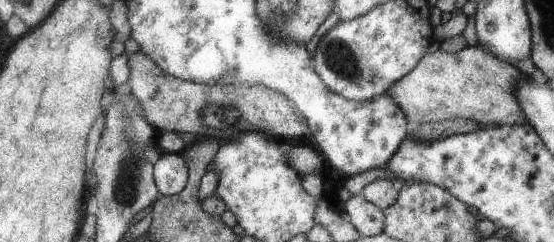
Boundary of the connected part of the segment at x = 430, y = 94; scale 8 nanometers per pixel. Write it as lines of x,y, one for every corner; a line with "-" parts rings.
468,45
464,49
461,49
461,51
458,51
458,53
446,53
446,51
442,51
442,49
428,53
428,55
424,56
423,59
419,61
419,64
416,65
416,67
410,73
407,73
407,75
404,76
402,80
396,81
396,83
392,85
391,89
388,89
388,91
386,91
386,95
394,99
394,101
396,101
396,105
399,105
400,109
403,109
403,112
406,114
407,120
411,123
411,125
428,122
439,122
454,118
472,119
472,121
478,121
479,125
485,126
488,126
490,124
500,126
524,125
527,123
527,117
524,117
523,108
519,104
519,98
516,97
515,92
516,89
518,89
518,85
520,85
520,83
524,83
524,81
528,81
529,78
533,78
534,80
534,77
530,77
524,72
521,72
513,64
511,65
504,60
495,58
490,52
483,50
480,46

